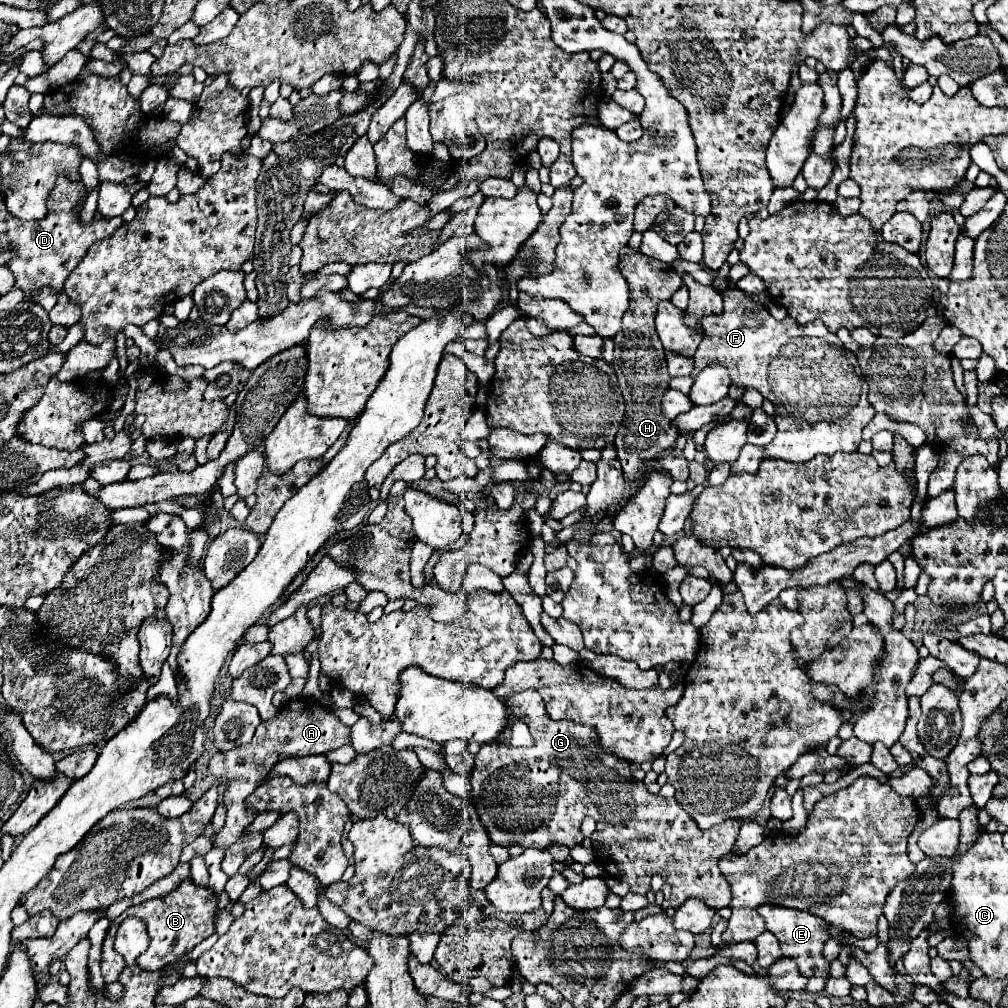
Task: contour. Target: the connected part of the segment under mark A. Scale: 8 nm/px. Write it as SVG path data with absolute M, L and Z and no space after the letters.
M299 698L287 702L271 720L265 720L259 724L253 740L245 746L239 746L229 752L217 752L209 760L209 772L215 774L223 786L225 786L225 806L227 806L227 824L223 832L219 832L213 838L213 848L205 854L207 870L211 874L209 888L219 894L225 888L225 882L229 876L221 870L221 860L225 856L225 850L235 844L243 830L249 826L249 822L255 818L253 812L245 808L247 796L265 780L265 776L271 772L271 768L277 764L277 760L289 758L289 756L309 756L309 754L325 754L329 750L341 748L343 744L349 744L349 726L345 726L333 712L329 712L325 706L317 704L313 698Z

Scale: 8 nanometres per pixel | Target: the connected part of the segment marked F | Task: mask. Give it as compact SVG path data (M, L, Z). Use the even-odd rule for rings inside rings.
M727 288L723 314L703 318L703 340L695 352L695 374L711 364L725 364L733 384L751 386L777 406L777 436L765 446L765 458L807 462L817 454L855 452L863 428L875 416L867 402L867 384L857 358L821 320L799 324L791 316L775 320L763 304ZM789 406L795 406L797 414Z

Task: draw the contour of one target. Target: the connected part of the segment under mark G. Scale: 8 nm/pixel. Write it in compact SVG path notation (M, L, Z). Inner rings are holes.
M525 690L507 698L501 698L507 710L509 724L523 720L533 736L531 748L513 748L509 744L509 728L501 732L497 740L481 746L475 756L475 770L471 774L473 800L481 816L481 822L493 844L499 846L523 846L523 848L549 848L551 844L563 844L573 848L583 842L581 822L591 816L597 828L591 836L595 854L601 864L611 864L611 878L625 880L633 894L645 896L651 888L651 878L659 874L671 884L669 904L681 906L689 898L701 898L709 908L719 912L731 902L731 886L721 874L717 862L731 852L737 840L739 820L725 820L709 830L699 830L697 824L673 798L661 798L649 794L645 784L631 776L631 764L617 760L609 752L601 752L597 732L577 722L555 722L545 710L545 702L539 692ZM525 756L541 756L543 770L561 770L561 782L557 784L557 800L549 808L549 816L537 816L537 800L525 800L521 792L513 792L509 784L509 768Z

